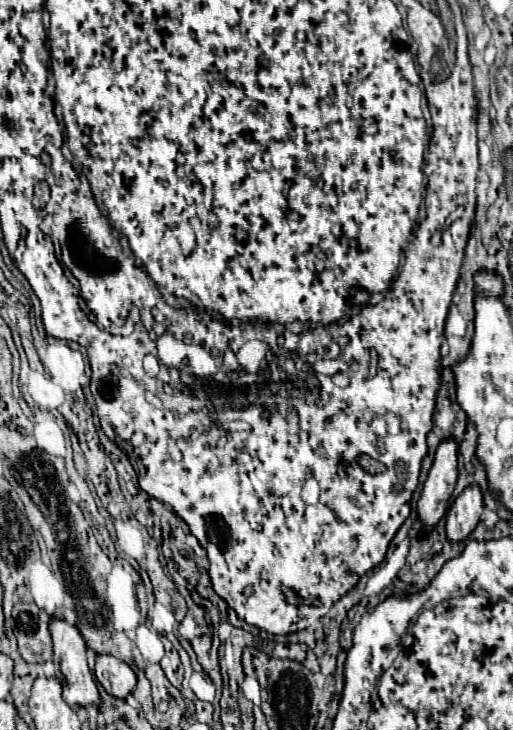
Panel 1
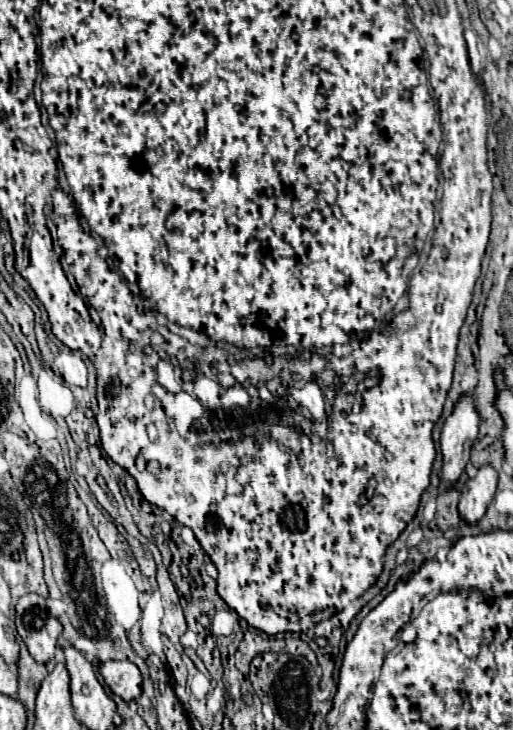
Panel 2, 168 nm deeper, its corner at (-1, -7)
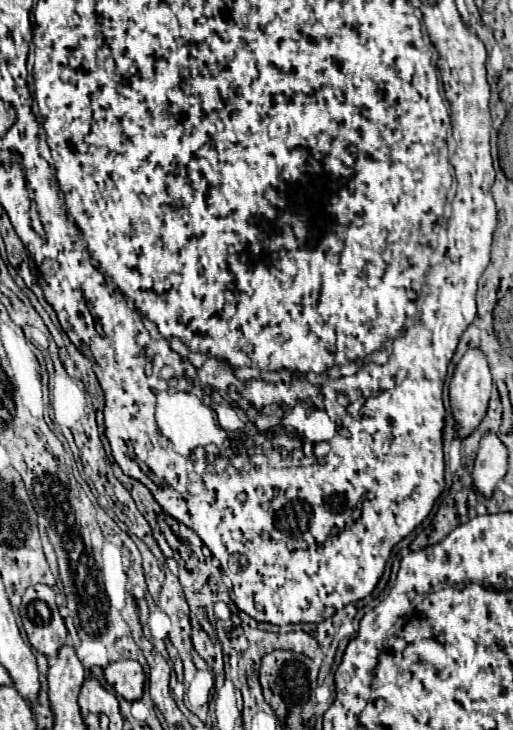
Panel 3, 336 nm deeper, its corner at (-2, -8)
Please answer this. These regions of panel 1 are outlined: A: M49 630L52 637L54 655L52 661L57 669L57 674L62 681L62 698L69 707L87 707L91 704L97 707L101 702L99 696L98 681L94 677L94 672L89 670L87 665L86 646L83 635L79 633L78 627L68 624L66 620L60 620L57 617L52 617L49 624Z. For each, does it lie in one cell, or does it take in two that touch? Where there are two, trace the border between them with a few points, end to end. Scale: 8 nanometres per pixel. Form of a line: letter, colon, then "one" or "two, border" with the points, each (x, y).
A: one

